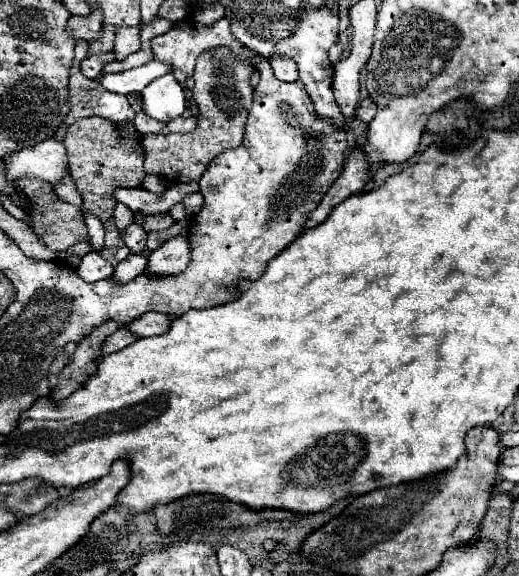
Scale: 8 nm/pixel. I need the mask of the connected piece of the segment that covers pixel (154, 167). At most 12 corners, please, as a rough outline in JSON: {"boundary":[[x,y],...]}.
{"boundary":[[231,50],[195,66],[197,128],[143,136],[145,172],[199,180],[243,140],[253,68]]}

